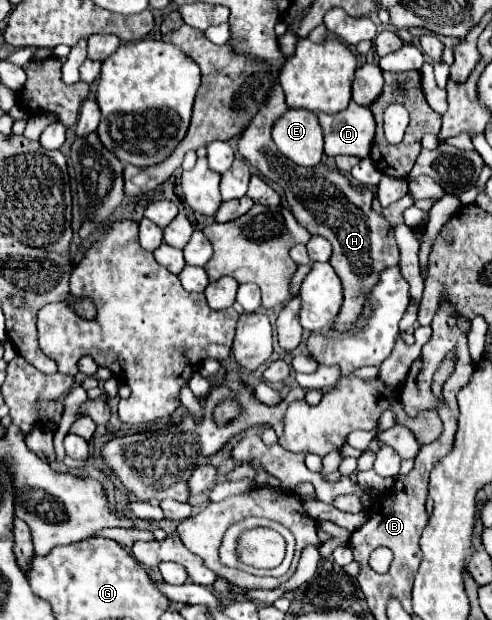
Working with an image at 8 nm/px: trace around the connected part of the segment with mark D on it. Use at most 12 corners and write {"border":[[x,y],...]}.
{"border":[[357,103],[319,113],[325,153],[367,157],[373,113]]}

